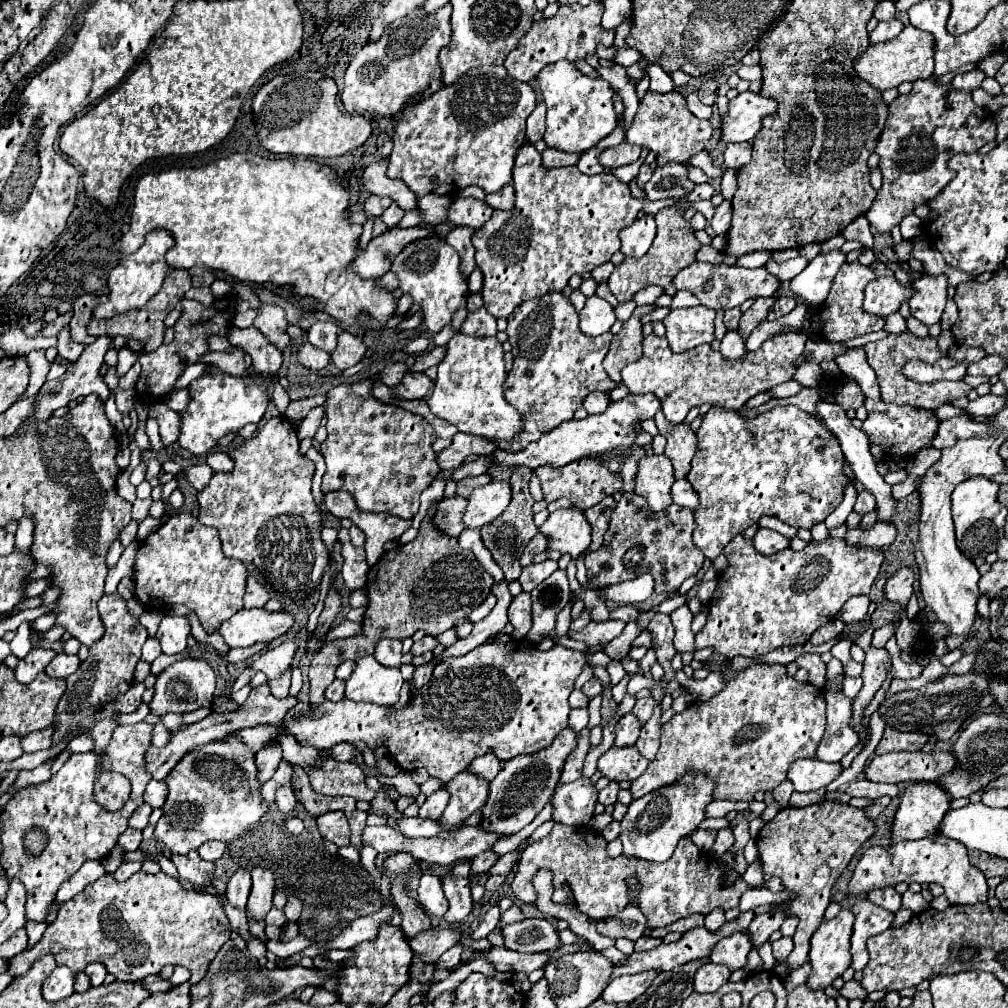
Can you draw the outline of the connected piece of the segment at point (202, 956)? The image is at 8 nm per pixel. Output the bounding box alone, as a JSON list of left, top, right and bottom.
[8,870,232,984]

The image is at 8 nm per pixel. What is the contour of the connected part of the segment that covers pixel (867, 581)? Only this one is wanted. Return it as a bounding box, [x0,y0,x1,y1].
[694,536,884,658]

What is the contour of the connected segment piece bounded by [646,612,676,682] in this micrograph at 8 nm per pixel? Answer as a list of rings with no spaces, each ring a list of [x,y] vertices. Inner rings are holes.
[[[656,612],[654,618],[650,620],[650,624],[646,626],[646,630],[652,632],[654,636],[654,648],[656,648],[656,656],[658,656],[658,662],[662,664],[664,668],[664,682],[672,680],[672,666],[670,666],[670,658],[676,654],[676,648],[672,644],[672,638],[674,638],[674,624],[672,624],[672,618],[670,614],[662,614],[662,612]]]

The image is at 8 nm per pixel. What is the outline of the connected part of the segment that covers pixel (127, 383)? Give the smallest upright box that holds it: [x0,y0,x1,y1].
[118,362,140,390]

